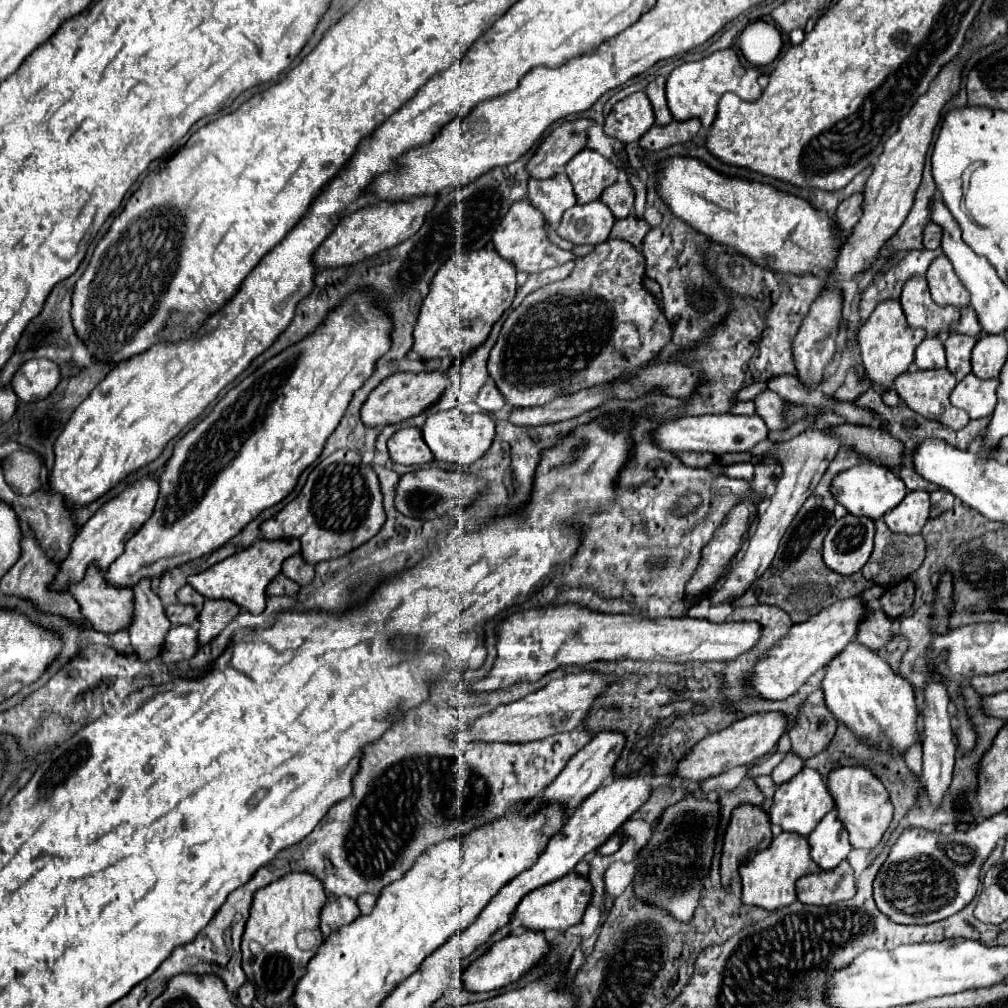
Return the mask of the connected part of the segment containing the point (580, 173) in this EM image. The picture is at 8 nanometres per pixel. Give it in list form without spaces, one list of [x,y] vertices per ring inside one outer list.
[[[583,148],[575,158],[571,158],[565,166],[565,174],[569,176],[577,204],[581,206],[599,200],[603,190],[619,178],[619,170],[591,148]]]

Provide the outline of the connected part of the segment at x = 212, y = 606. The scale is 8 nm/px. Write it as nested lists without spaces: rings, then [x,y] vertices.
[[[205,600],[199,616],[197,616],[197,632],[199,642],[205,644],[213,640],[217,634],[223,632],[223,628],[231,622],[233,616],[239,614],[239,606],[229,600]]]

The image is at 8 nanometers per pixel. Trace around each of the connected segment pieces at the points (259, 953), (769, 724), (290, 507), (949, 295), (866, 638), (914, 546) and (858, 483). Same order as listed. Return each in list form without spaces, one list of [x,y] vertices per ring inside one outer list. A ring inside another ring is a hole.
[[[293,872],[257,892],[251,904],[251,916],[243,934],[243,970],[247,978],[257,988],[257,998],[265,1006],[281,1006],[291,1002],[297,982],[305,974],[307,962],[315,956],[321,936],[319,936],[319,916],[327,902],[327,894],[321,888],[321,882],[309,874]],[[313,932],[317,944],[309,950],[299,948],[297,934]]]
[[[759,712],[759,714],[739,718],[729,728],[715,732],[703,738],[697,746],[693,746],[693,752],[689,752],[689,756],[685,756],[685,760],[681,760],[681,764],[677,766],[677,776],[685,780],[703,782],[705,778],[721,774],[733,766],[751,764],[757,758],[765,756],[787,732],[787,728],[789,728],[789,718],[783,712]]]
[[[337,450],[321,460],[309,474],[299,496],[261,524],[263,538],[299,538],[301,554],[309,564],[341,558],[365,544],[385,522],[383,496],[377,474],[361,462],[361,454]]]
[[[939,256],[937,260],[933,260],[933,264],[929,266],[927,282],[931,296],[939,306],[957,306],[957,308],[969,306],[969,292],[959,282],[947,256]]]
[[[871,602],[871,612],[861,622],[861,632],[857,632],[857,642],[861,642],[863,646],[867,646],[871,650],[883,648],[895,636],[895,632],[893,632],[895,622],[897,620],[889,618],[877,602],[875,604]]]
[[[877,520],[875,526],[875,548],[861,572],[875,584],[895,586],[921,566],[925,558],[925,540],[923,536],[911,538],[893,534],[883,520]]]
[[[859,462],[857,466],[853,466],[853,468],[841,472],[839,476],[835,476],[831,492],[835,494],[837,502],[843,504],[851,514],[869,516],[869,518],[877,520],[885,512],[893,510],[905,498],[907,488],[905,488],[903,480],[895,472],[891,472],[889,468],[873,464],[873,462]]]

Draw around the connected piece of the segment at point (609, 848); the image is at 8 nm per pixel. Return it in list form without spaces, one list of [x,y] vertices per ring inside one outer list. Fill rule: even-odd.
[[[619,832],[616,837],[614,835],[611,839],[608,839],[603,845],[601,845],[596,852],[598,854],[611,855],[615,853],[622,844],[623,837],[621,832]]]

